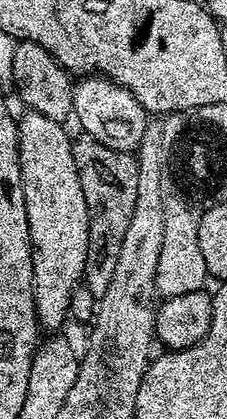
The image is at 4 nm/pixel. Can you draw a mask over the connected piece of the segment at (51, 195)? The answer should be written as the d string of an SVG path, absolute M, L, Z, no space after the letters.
M31 110L25 111L16 125L18 134L18 158L22 194L26 202L26 218L32 243L32 293L36 296L36 318L41 329L60 328L69 319L68 307L74 290L81 287L88 249L88 211L86 194L82 194L82 182L78 166L74 166L73 137L68 136L65 125L54 118L46 118Z

